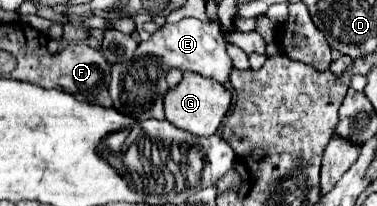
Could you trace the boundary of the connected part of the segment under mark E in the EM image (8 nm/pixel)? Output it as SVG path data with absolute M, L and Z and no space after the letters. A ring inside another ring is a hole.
M183 18L177 24L161 26L151 40L141 42L133 54L133 58L125 66L111 66L111 86L109 94L113 106L131 118L163 120L163 94L167 90L165 72L175 66L179 70L193 70L203 74L205 78L213 78L221 84L229 82L229 72L233 70L233 62L225 50L227 42L221 34L217 22L201 22L197 18Z

